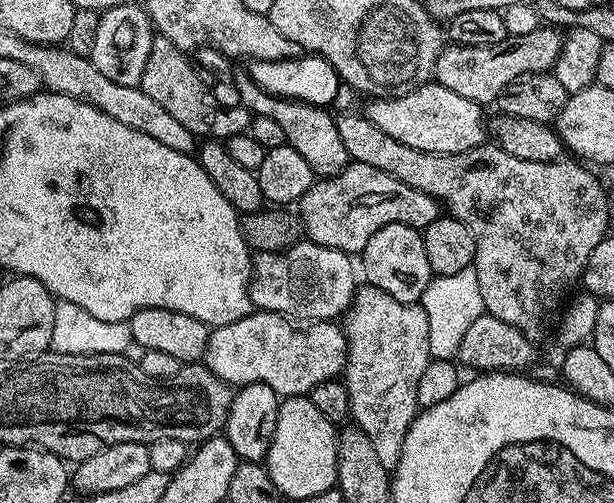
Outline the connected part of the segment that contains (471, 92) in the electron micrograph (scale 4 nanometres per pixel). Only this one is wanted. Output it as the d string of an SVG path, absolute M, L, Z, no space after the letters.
M540 27L527 35L508 36L507 40L489 47L465 47L451 43L439 53L434 80L449 87L449 91L457 91L457 95L465 95L465 99L487 107L490 101L491 104L498 102L514 81L520 81L529 73L554 70L555 61L563 50L563 38L564 34L558 28Z

